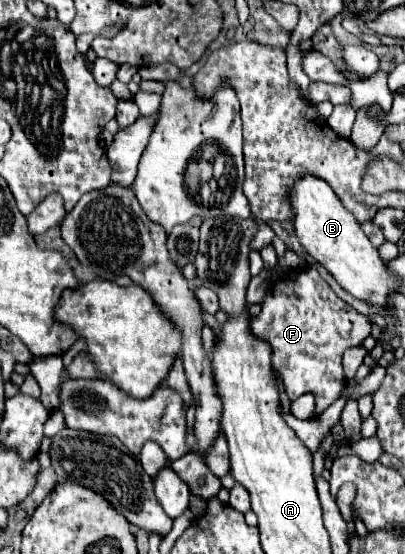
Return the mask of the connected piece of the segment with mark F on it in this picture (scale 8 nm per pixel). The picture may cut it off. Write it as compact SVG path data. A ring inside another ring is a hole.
M308 266L302 272L284 274L278 282L270 284L260 314L252 318L252 330L270 344L272 366L284 380L286 396L296 400L298 396L312 392L312 396L316 396L312 416L320 416L346 386L342 370L344 350L362 346L364 338L370 336L372 324L366 316L338 298L314 266Z

